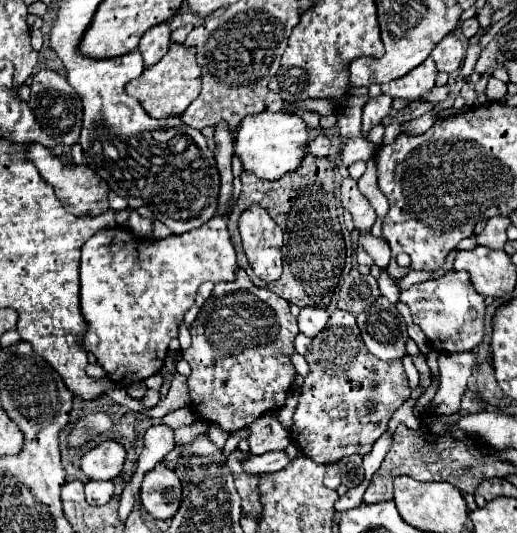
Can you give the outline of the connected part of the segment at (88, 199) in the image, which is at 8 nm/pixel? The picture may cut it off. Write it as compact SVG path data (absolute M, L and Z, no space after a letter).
M30 143L26 149L26 159L32 161L36 165L36 169L40 171L42 179L54 187L56 197L62 201L64 209L74 213L74 215L100 215L104 211L108 211L108 185L88 167L88 165L76 165L72 159L68 159L66 163L62 161L62 157L56 157L54 153L50 153L50 149L46 149L40 143Z

